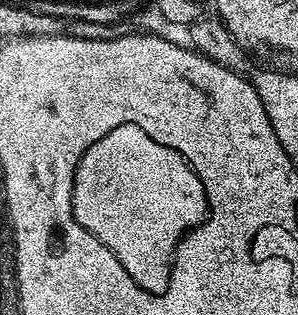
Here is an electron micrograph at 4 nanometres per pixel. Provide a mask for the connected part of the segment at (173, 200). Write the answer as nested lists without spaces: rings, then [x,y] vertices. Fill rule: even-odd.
[[[122,124],[114,130],[108,132],[99,141],[92,144],[87,151],[83,153],[82,159],[76,165],[75,179],[72,184],[72,213],[75,216],[77,223],[83,227],[84,230],[90,231],[95,238],[103,243],[108,250],[115,256],[123,269],[136,283],[140,289],[145,290],[150,294],[160,296],[169,287],[169,275],[172,273],[172,259],[176,254],[177,243],[185,236],[189,229],[194,229],[200,225],[207,217],[208,200],[205,197],[205,188],[202,187],[201,179],[196,172],[193,171],[192,165],[185,157],[178,152],[176,148],[166,147],[165,144],[158,143],[157,140],[150,138],[142,127],[137,124]]]

